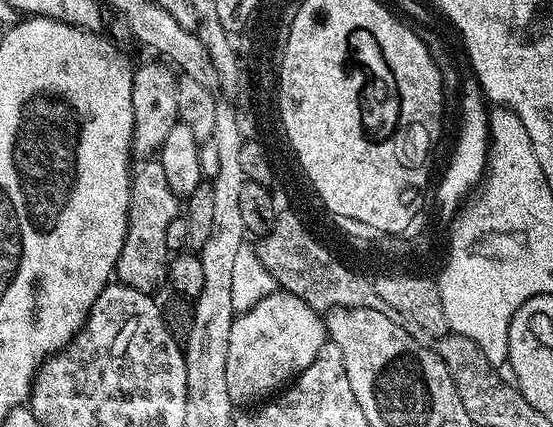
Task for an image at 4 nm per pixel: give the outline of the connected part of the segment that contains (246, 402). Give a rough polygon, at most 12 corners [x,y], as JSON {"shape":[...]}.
{"shape":[[275,291],[241,312],[230,399],[252,407],[314,363],[326,321]]}

